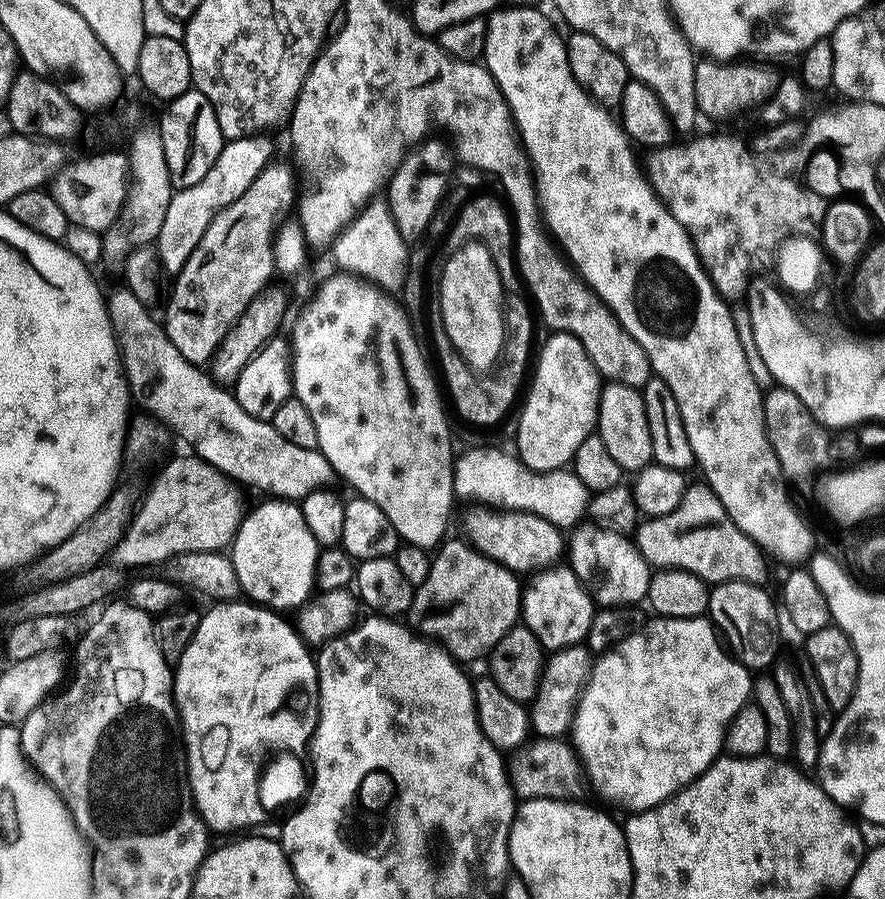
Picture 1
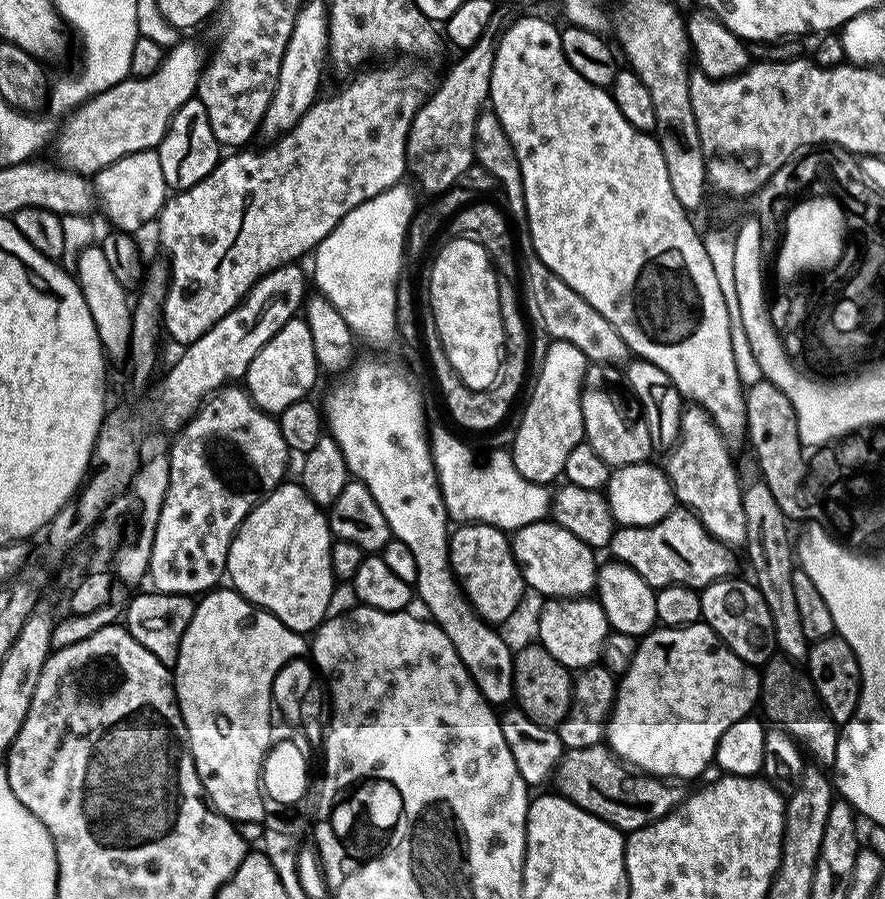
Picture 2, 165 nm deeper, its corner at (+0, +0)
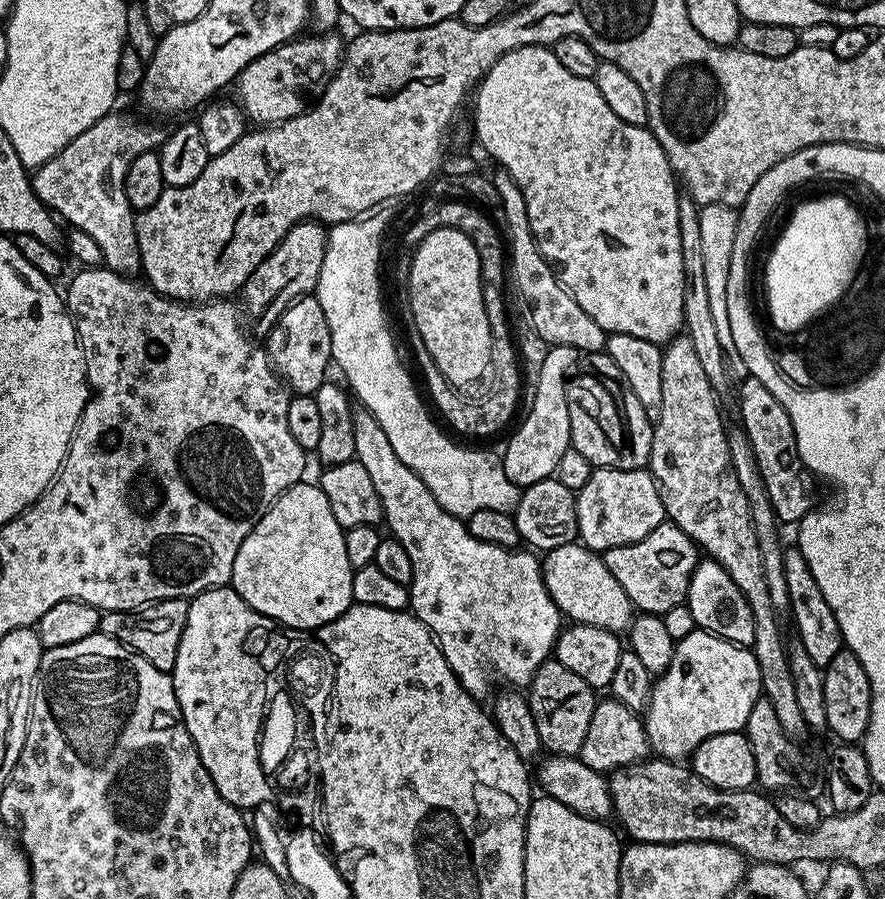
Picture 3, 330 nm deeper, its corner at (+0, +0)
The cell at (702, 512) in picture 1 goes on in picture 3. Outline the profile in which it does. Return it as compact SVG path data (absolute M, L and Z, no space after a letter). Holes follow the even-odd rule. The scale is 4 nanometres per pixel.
M662 523L646 534L646 538L626 546L614 546L602 555L606 570L610 570L618 586L626 590L633 609L663 617L666 610L674 610L674 606L687 601L688 587L698 563L698 549L678 525Z

